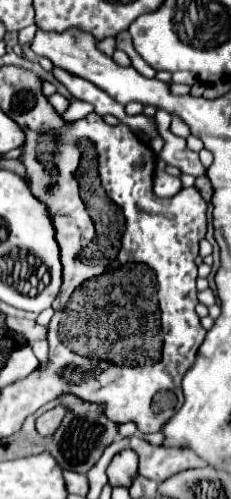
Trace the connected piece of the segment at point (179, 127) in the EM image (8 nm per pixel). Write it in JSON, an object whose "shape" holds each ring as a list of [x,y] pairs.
{"shape":[[[172,116],[170,131],[173,133],[173,135],[177,135],[177,137],[183,137],[183,139],[187,139],[187,137],[191,135],[191,131],[189,131],[187,123],[183,123],[181,118],[178,116]]]}

